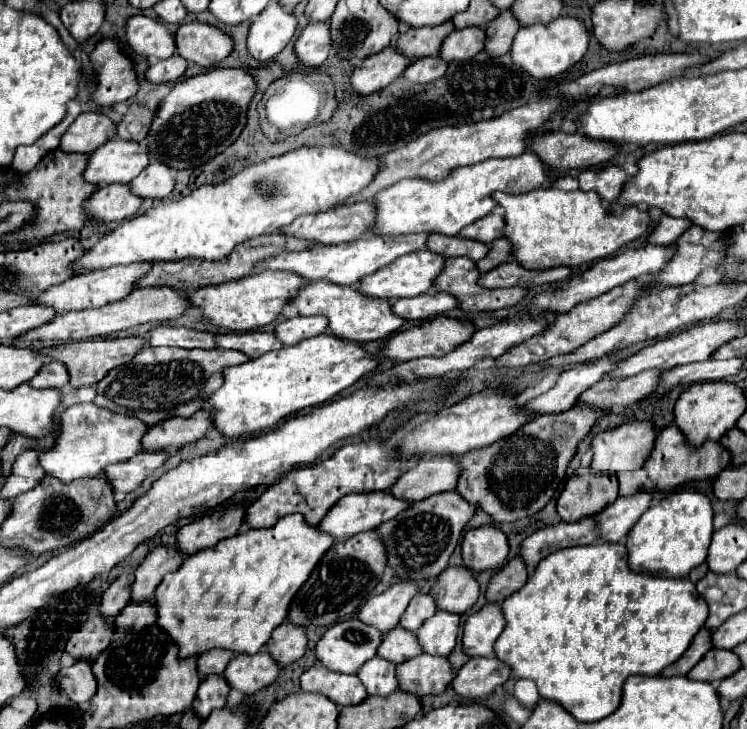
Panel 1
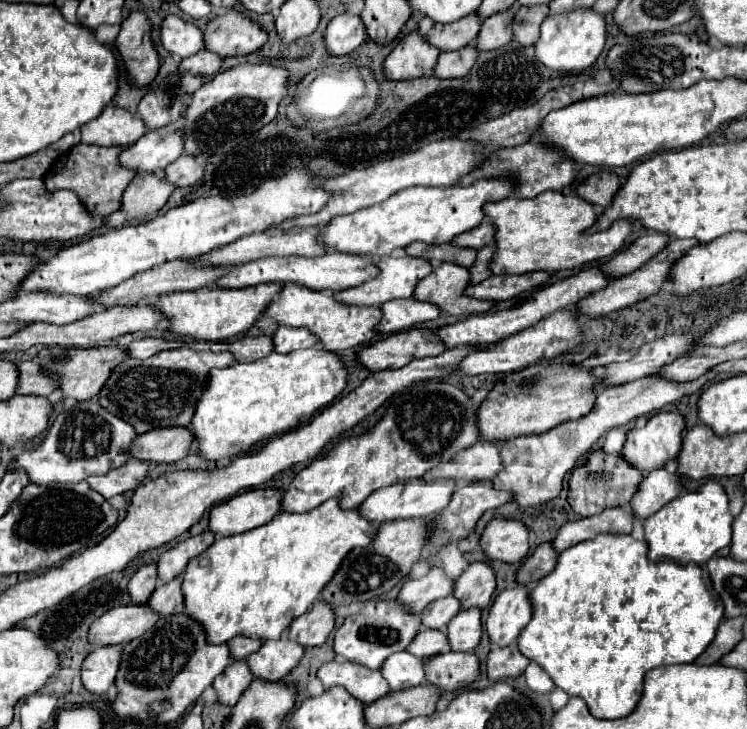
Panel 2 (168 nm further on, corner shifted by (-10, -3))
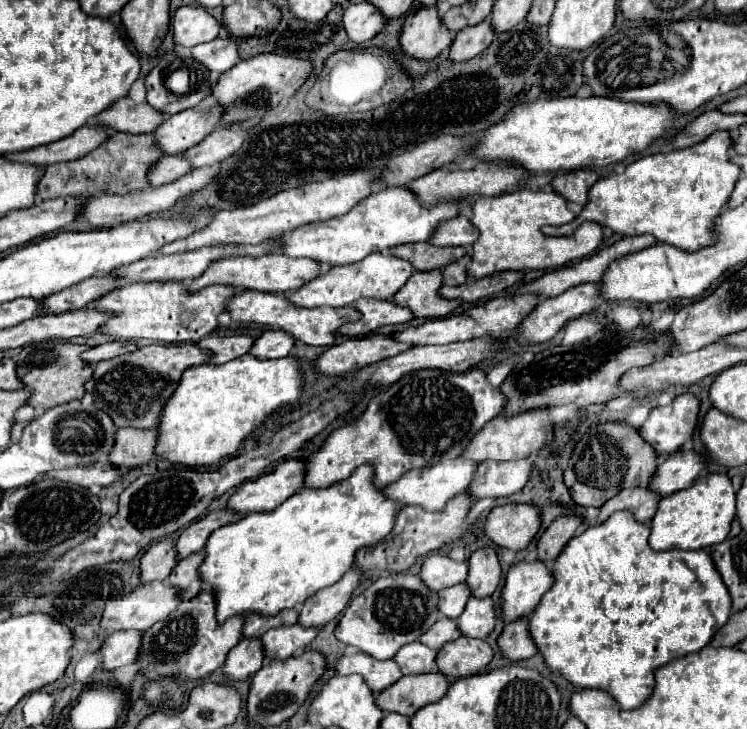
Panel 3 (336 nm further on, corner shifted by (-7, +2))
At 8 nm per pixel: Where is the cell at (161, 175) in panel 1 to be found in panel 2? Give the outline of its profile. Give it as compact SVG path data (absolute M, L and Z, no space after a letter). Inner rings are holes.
M191 155L179 157L165 169L165 177L177 187L187 187L197 183L199 179L203 179L203 173L205 173L205 161L201 157L191 157Z

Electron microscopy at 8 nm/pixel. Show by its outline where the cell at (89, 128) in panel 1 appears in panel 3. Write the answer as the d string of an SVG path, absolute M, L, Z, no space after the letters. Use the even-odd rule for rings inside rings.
M120 98L94 118L96 124L102 124L108 130L128 134L154 132L160 120L164 120L164 116L160 116L150 104L134 104L130 98Z

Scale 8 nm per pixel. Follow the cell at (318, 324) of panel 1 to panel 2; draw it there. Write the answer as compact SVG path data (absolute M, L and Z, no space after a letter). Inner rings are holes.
M279 327L273 335L275 353L287 355L295 349L309 349L317 345L317 337L311 335L309 329L295 329L295 327Z

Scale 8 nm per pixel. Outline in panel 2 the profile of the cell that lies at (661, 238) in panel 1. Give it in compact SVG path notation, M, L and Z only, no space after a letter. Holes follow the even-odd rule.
M645 233L639 239L635 239L625 251L611 257L609 263L601 265L601 269L603 269L603 273L607 273L607 277L627 275L633 269L639 269L655 253L659 253L667 245L667 241L669 241L669 237L663 233Z

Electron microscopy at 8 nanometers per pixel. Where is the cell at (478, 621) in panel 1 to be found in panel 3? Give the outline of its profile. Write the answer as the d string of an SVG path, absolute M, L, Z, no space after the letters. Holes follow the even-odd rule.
M538 560L520 562L512 566L506 574L504 588L500 592L500 600L502 600L500 610L504 624L510 624L520 618L528 618L538 606L544 592L550 590L552 582L554 578L550 570Z

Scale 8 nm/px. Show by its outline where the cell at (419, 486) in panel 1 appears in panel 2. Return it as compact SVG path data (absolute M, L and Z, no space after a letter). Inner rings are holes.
M479 439L469 449L459 451L451 461L437 465L423 479L433 481L441 477L451 477L455 481L491 481L501 469L501 447L503 443Z

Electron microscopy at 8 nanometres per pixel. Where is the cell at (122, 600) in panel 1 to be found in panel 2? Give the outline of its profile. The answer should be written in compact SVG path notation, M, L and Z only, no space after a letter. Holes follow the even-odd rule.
M155 563L141 565L137 569L137 573L129 581L131 601L137 603L137 605L147 603L149 597L151 597L151 593L155 591L155 587L157 587L157 569L155 569Z

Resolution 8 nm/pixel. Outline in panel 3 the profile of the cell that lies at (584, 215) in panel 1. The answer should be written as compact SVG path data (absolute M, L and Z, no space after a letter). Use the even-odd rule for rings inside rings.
M520 188L506 196L480 196L474 200L472 210L472 224L480 230L480 238L472 248L472 262L468 266L468 274L476 280L504 270L558 268L572 260L580 260L594 254L604 240L602 226L596 222L584 222L584 226L580 226L572 236L544 236L540 232L542 226L560 226L576 218L576 214L568 208L566 200L554 190L534 192L528 188Z

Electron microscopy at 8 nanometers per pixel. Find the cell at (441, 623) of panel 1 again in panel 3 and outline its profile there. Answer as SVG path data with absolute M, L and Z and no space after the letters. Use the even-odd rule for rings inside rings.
M470 596L462 616L456 620L458 630L462 632L462 636L468 638L486 638L494 624L496 624L496 612L494 612L494 604L490 598L474 598Z

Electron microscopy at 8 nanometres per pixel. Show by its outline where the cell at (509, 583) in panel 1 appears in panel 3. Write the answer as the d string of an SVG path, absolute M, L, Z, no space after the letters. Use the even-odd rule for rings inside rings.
M560 516L560 518L556 518L538 540L536 560L544 562L544 564L550 564L552 560L556 560L560 550L574 536L574 532L578 530L580 524L582 524L582 518L576 518L576 516Z

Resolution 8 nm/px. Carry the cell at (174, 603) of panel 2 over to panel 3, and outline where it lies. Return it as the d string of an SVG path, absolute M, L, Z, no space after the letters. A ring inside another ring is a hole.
M196 552L196 556L188 556L184 560L180 560L172 574L168 576L168 582L178 590L178 596L180 600L184 600L184 592L186 592L186 600L192 600L202 584L200 584L200 578L198 578L198 566L202 564L204 560L204 552Z

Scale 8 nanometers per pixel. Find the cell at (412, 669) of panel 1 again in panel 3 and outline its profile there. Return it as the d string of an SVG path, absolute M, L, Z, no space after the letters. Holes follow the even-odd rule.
M460 636L438 650L436 668L446 678L466 678L480 674L492 656L494 650L484 640L468 640L466 636Z

